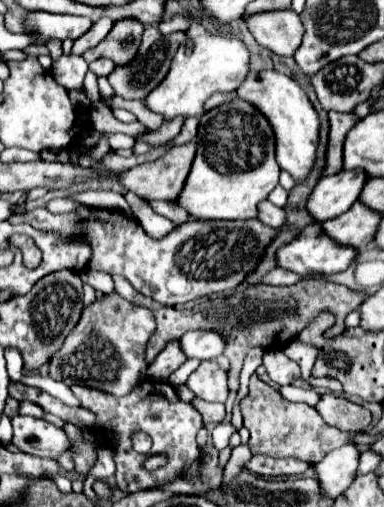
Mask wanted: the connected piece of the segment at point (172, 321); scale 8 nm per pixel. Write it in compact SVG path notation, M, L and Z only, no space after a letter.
M114 276L114 284L116 284L116 292L124 300L138 304L138 306L146 306L156 318L156 330L150 336L148 346L146 346L146 362L148 364L158 356L160 348L164 348L164 344L168 340L178 340L188 330L214 330L214 332L224 332L228 336L228 344L226 344L226 352L224 352L230 360L230 366L232 366L230 372L228 372L228 378L230 378L228 380L228 386L230 386L228 404L232 404L234 398L236 398L238 376L240 376L244 358L246 358L250 348L254 348L254 346L268 348L268 350L284 348L304 326L308 326L316 318L316 312L322 312L322 310L330 310L336 316L336 326L342 326L346 314L360 308L360 304L366 298L364 292L350 290L342 284L326 282L326 280L320 280L320 278L304 278L294 286L260 284L260 286L248 288L244 294L206 300L206 302L194 306L192 310L176 310L176 308L162 306L154 300L140 296L132 288L132 284L128 280L124 280L124 276Z

